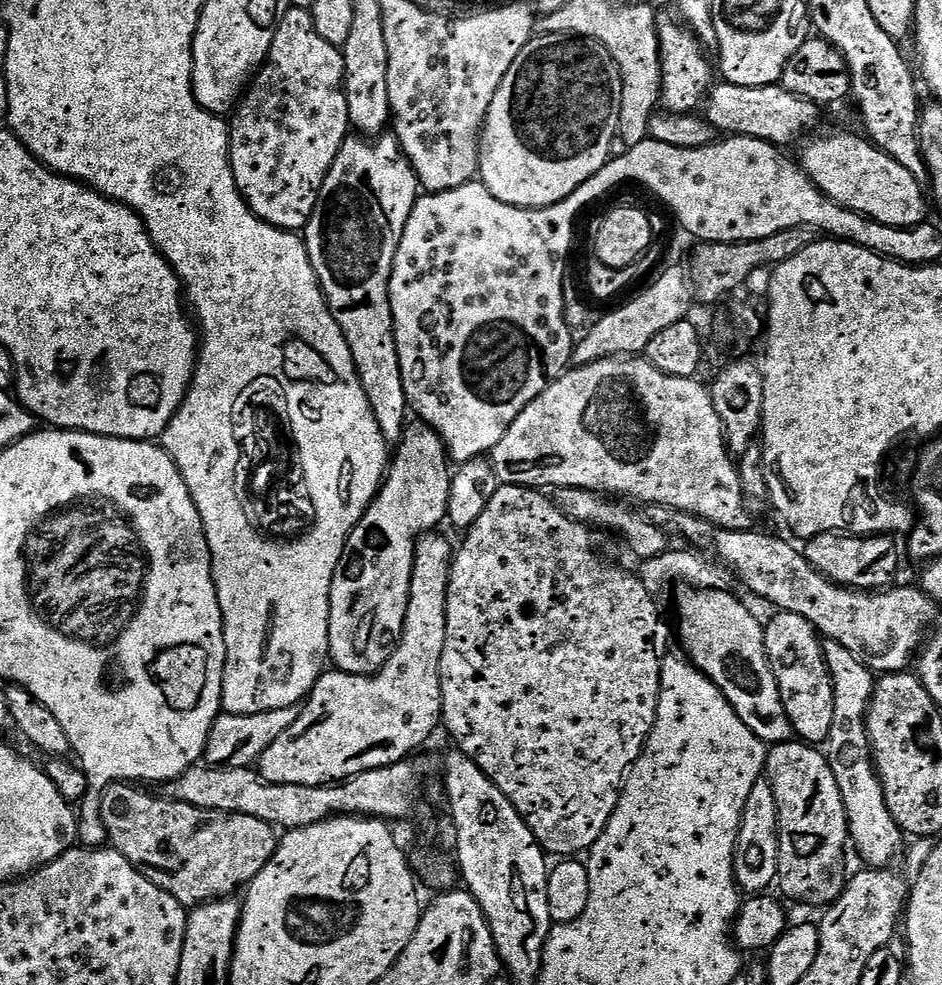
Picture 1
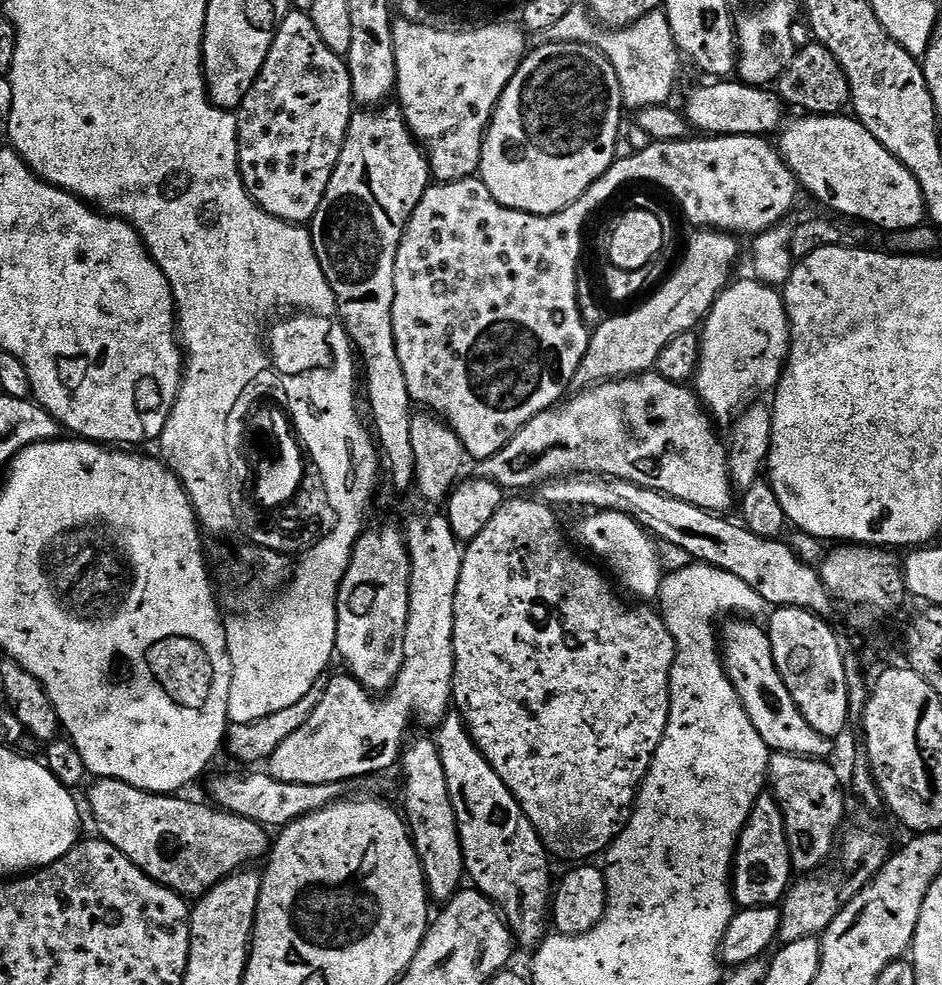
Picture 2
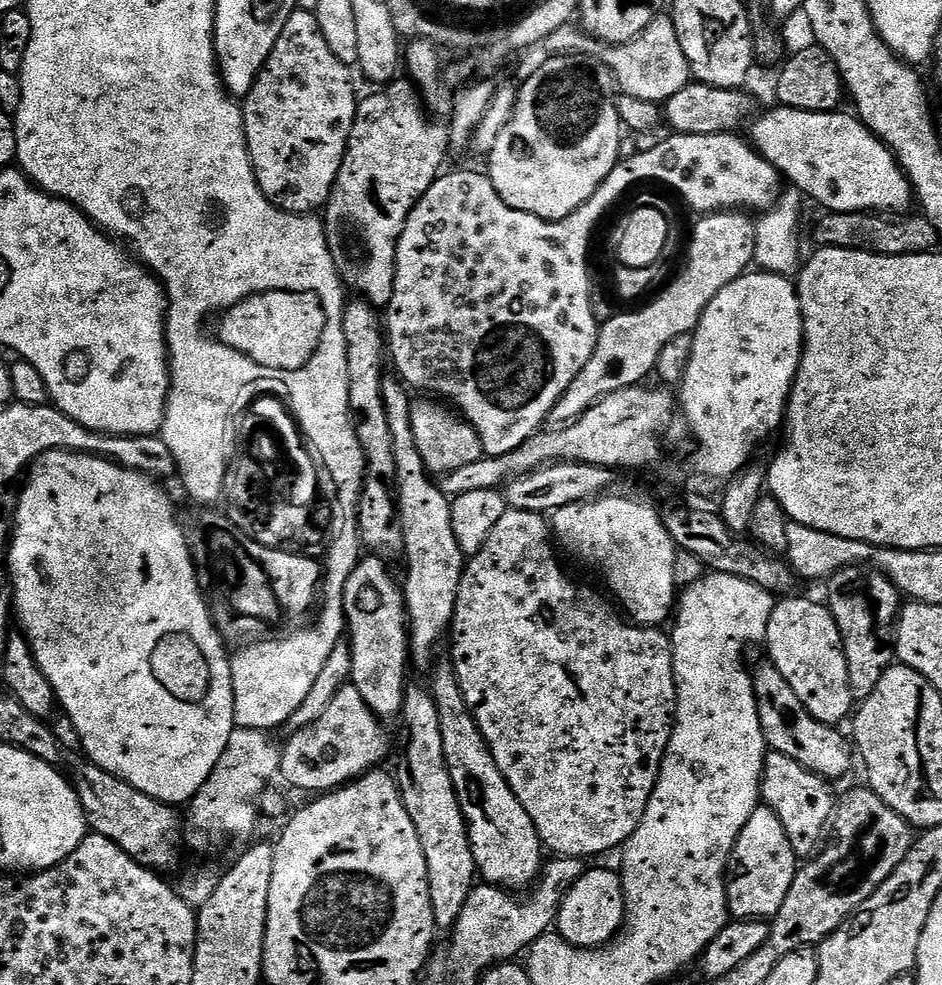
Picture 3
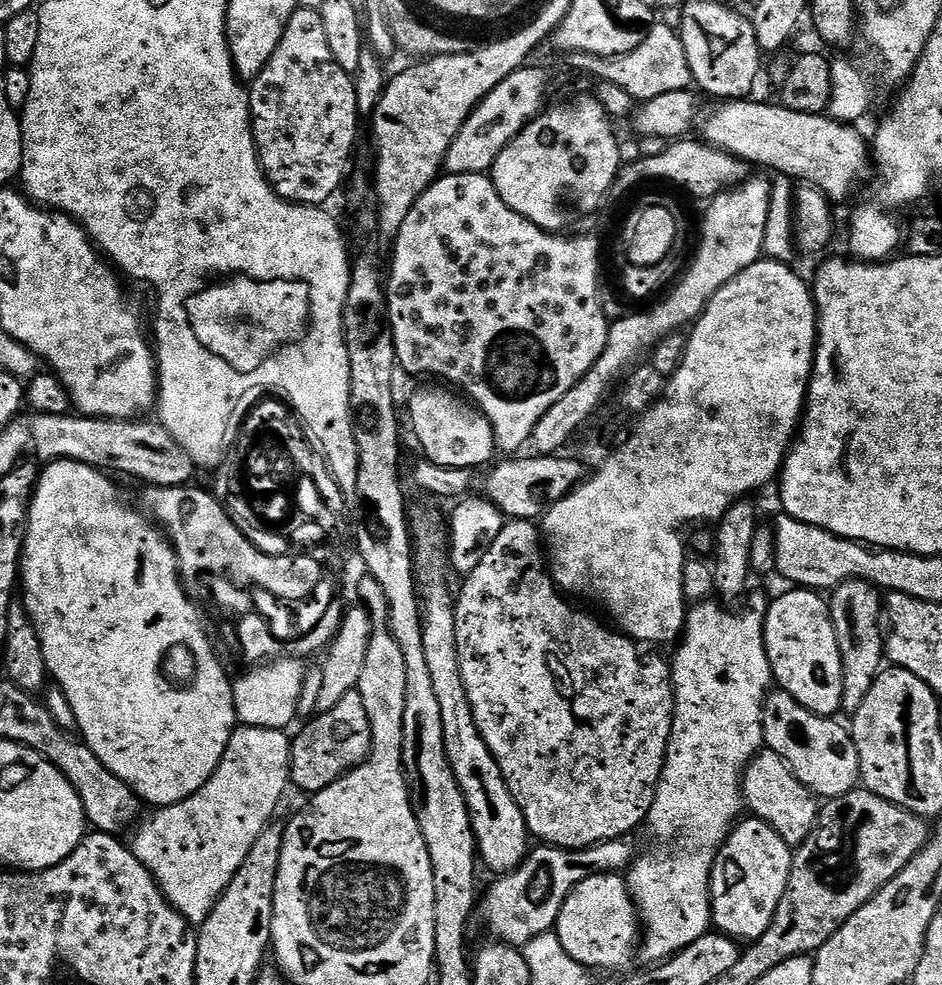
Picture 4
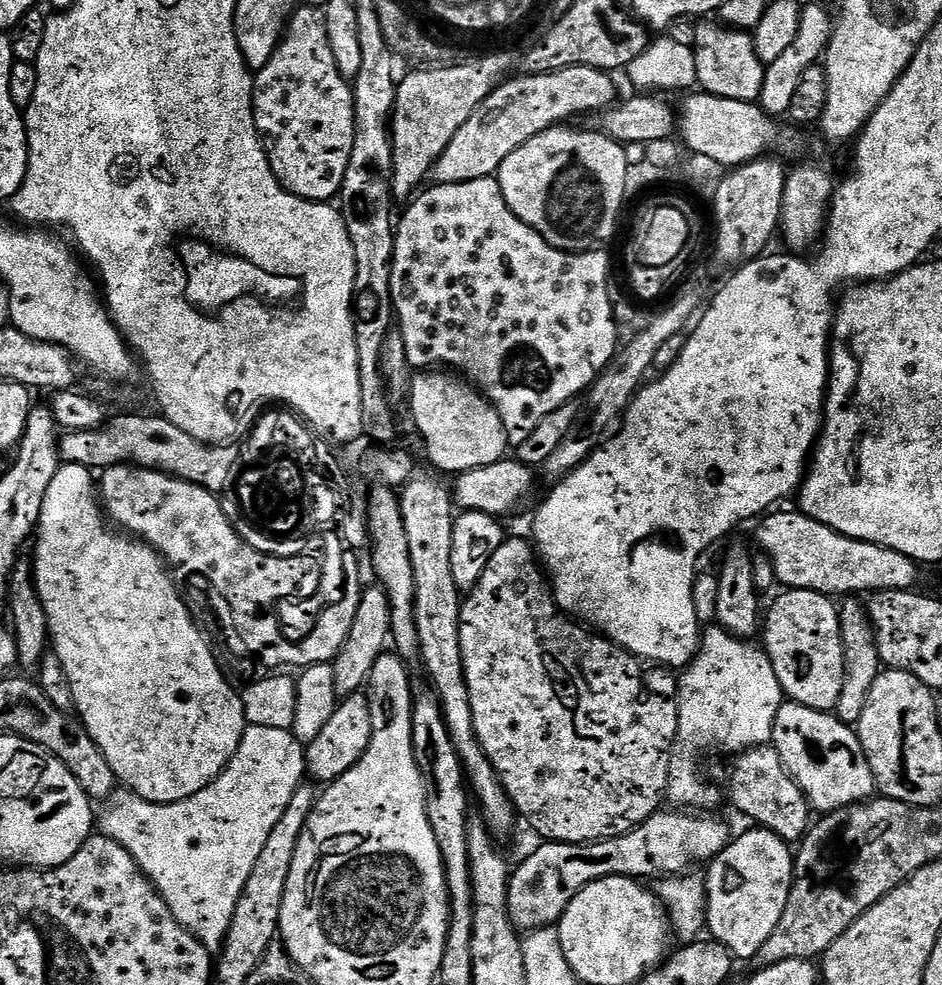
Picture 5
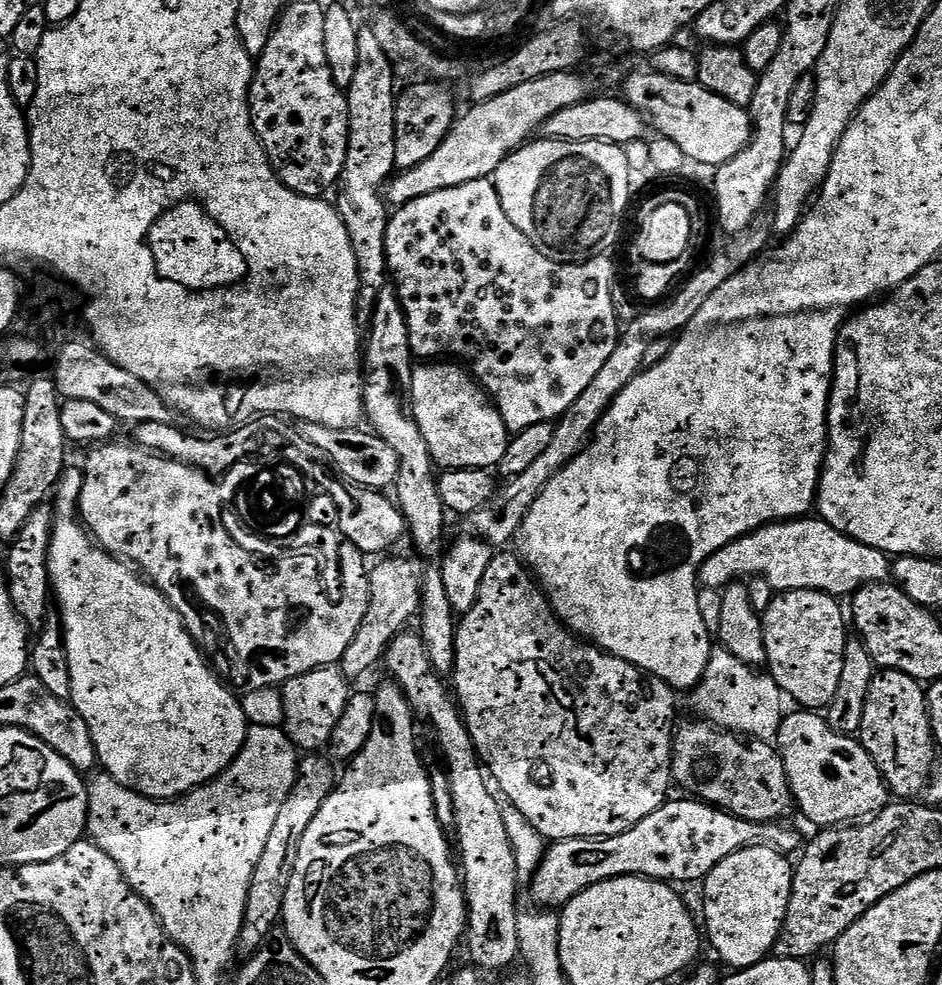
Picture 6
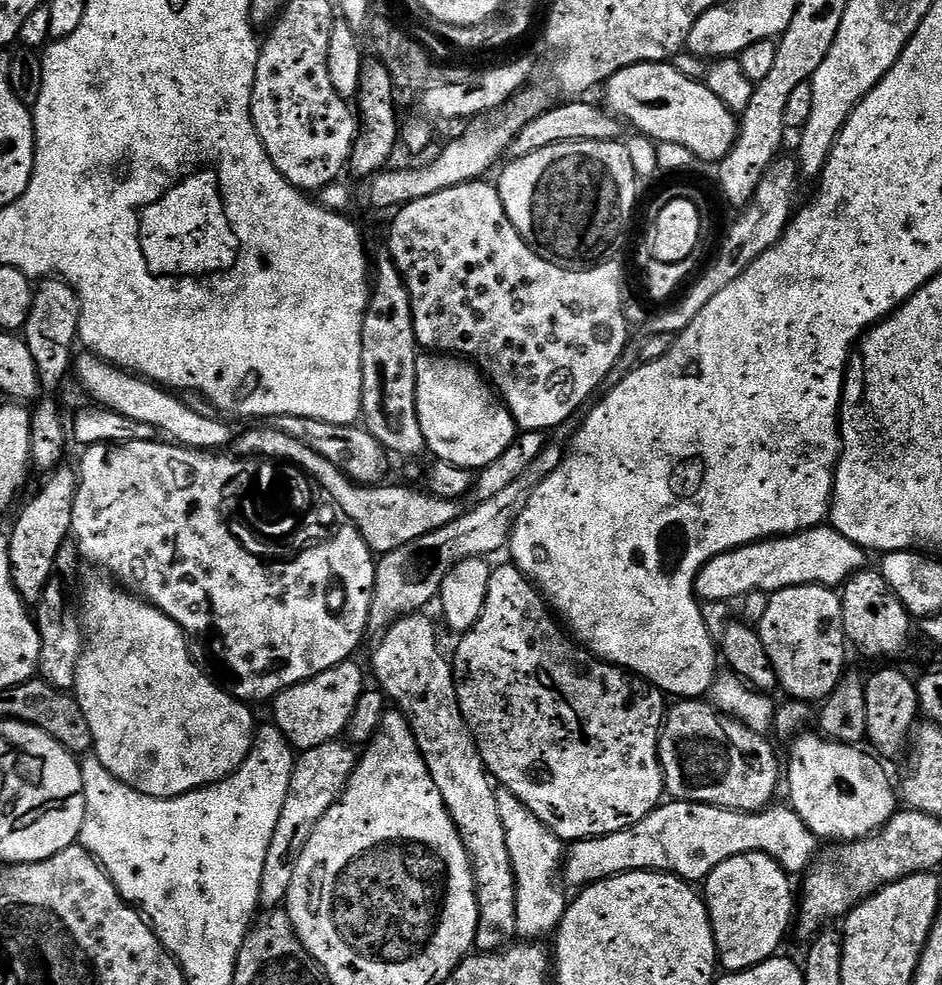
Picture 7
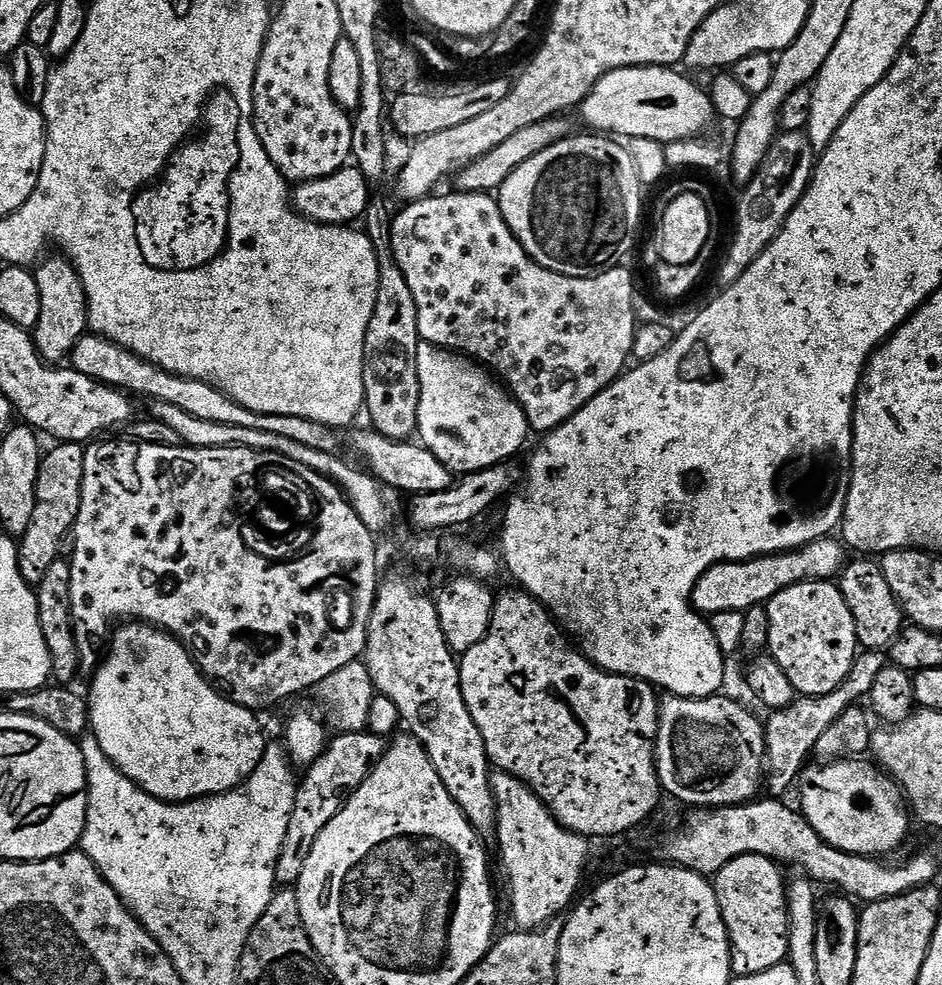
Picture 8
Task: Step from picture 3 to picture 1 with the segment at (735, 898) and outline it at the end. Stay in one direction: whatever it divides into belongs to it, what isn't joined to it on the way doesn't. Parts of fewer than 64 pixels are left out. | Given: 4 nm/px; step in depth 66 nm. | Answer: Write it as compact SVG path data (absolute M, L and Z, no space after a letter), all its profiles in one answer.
M761 778L752 791L748 800L748 809L744 812L744 824L740 828L740 842L736 846L736 882L744 894L764 894L769 891L772 883L779 881L782 876L782 860L780 864L780 844L782 848L782 833L780 831L780 811L778 798L774 794L771 783Z

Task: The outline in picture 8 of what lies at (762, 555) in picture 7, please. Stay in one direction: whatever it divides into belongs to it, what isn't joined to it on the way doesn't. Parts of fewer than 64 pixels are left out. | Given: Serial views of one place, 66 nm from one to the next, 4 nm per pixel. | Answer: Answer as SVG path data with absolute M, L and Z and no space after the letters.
M825 538L810 542L793 552L777 552L774 556L755 556L753 560L725 560L705 570L692 588L692 606L701 617L720 616L723 612L744 614L748 608L767 605L783 588L804 584L807 580L831 581L846 563L846 548L839 539Z

